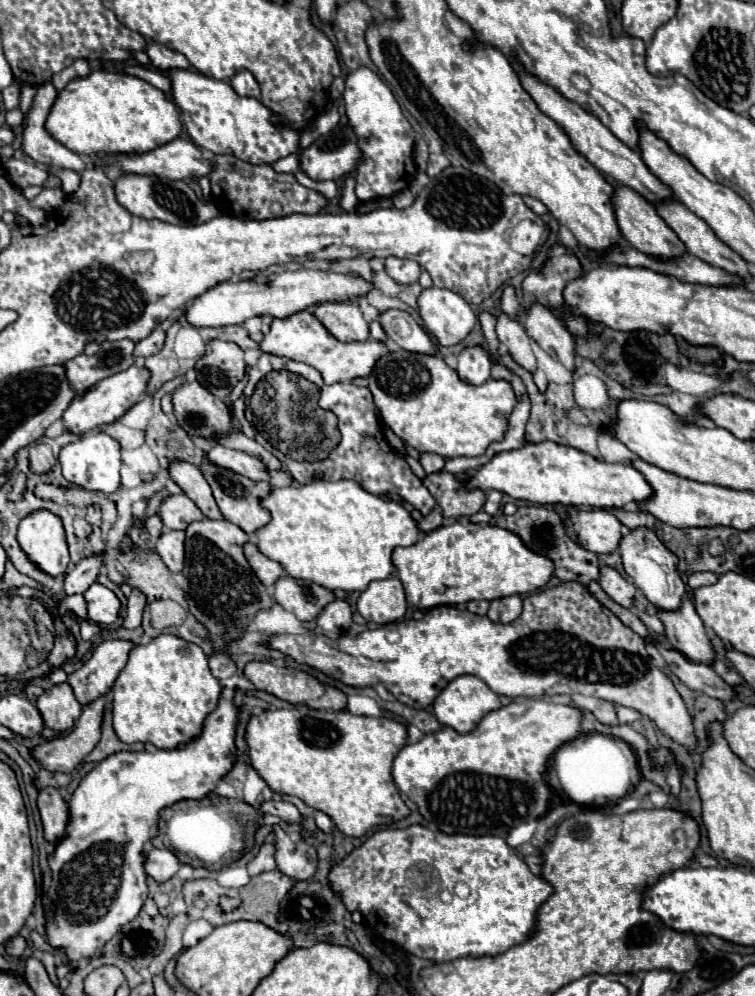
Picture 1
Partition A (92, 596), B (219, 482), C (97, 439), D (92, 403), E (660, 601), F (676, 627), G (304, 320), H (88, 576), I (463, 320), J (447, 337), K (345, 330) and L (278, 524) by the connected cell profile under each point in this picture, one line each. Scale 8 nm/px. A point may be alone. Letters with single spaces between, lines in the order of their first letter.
A
B
C
D
E
F
G
H
I J
K
L

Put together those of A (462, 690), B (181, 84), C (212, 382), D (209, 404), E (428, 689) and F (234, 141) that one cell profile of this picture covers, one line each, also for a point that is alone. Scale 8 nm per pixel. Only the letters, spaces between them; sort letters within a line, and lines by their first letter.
A
B F
C
D
E

